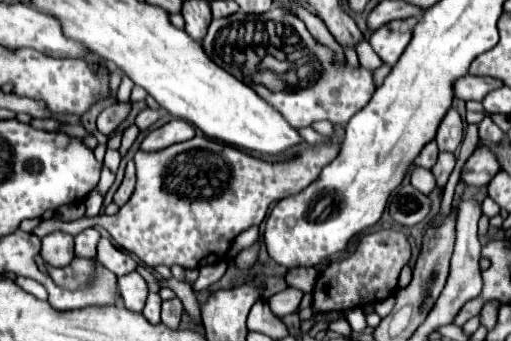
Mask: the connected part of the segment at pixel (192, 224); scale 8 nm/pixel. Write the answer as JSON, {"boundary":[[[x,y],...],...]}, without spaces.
{"boundary":[[[335,126],[335,136],[331,138],[333,140],[331,146],[323,146],[323,148],[315,146],[311,150],[305,150],[299,158],[295,158],[291,162],[281,162],[281,164],[263,162],[259,158],[253,158],[253,156],[229,146],[229,144],[221,144],[221,142],[215,142],[205,136],[195,136],[187,142],[173,144],[173,146],[163,148],[159,152],[149,152],[149,154],[137,152],[135,154],[135,166],[137,166],[135,192],[131,194],[129,202],[119,208],[117,214],[113,214],[113,216],[101,214],[101,216],[93,216],[93,218],[83,216],[73,222],[41,220],[41,224],[37,228],[33,228],[33,234],[43,238],[45,234],[49,234],[53,230],[63,230],[63,232],[77,236],[85,228],[101,226],[111,234],[111,238],[123,250],[135,254],[149,268],[157,268],[161,264],[169,266],[169,268],[177,264],[185,270],[203,268],[203,266],[209,266],[209,264],[223,260],[225,254],[229,252],[233,240],[237,238],[237,234],[247,230],[253,224],[261,224],[263,218],[267,216],[267,210],[271,204],[275,204],[277,200],[283,200],[287,196],[293,196],[293,194],[301,192],[303,188],[307,188],[311,182],[315,182],[315,178],[319,176],[323,166],[329,164],[337,156],[337,152],[339,152],[337,142],[343,138],[343,134],[345,134],[345,130]]]}

